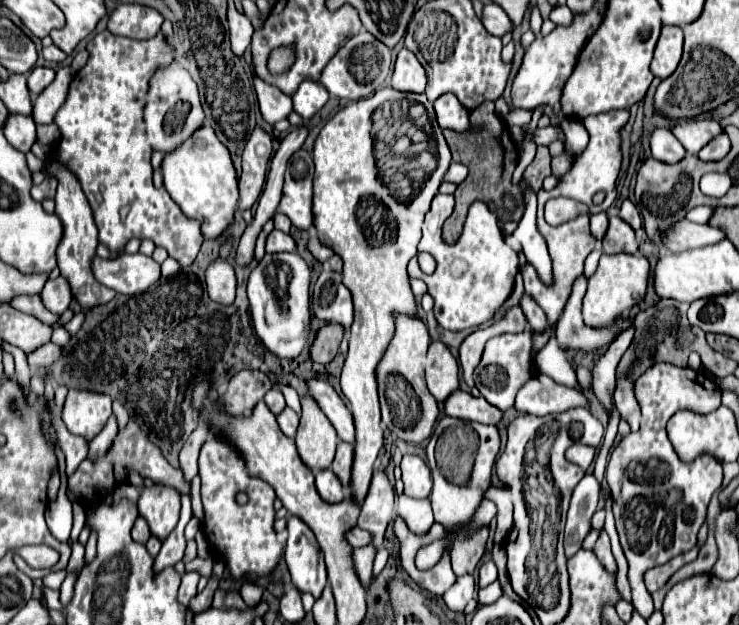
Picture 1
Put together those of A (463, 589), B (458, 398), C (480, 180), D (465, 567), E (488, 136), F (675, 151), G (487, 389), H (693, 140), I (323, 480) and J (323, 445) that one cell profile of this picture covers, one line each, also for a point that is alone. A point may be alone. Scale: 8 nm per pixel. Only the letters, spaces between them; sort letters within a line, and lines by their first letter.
A
B
C E
D
F
G
H
I
J

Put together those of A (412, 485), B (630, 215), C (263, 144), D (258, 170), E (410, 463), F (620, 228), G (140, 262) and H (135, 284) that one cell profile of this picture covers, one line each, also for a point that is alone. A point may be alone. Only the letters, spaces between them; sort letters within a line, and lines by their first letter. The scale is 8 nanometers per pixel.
A E
B
C D
F
G H

